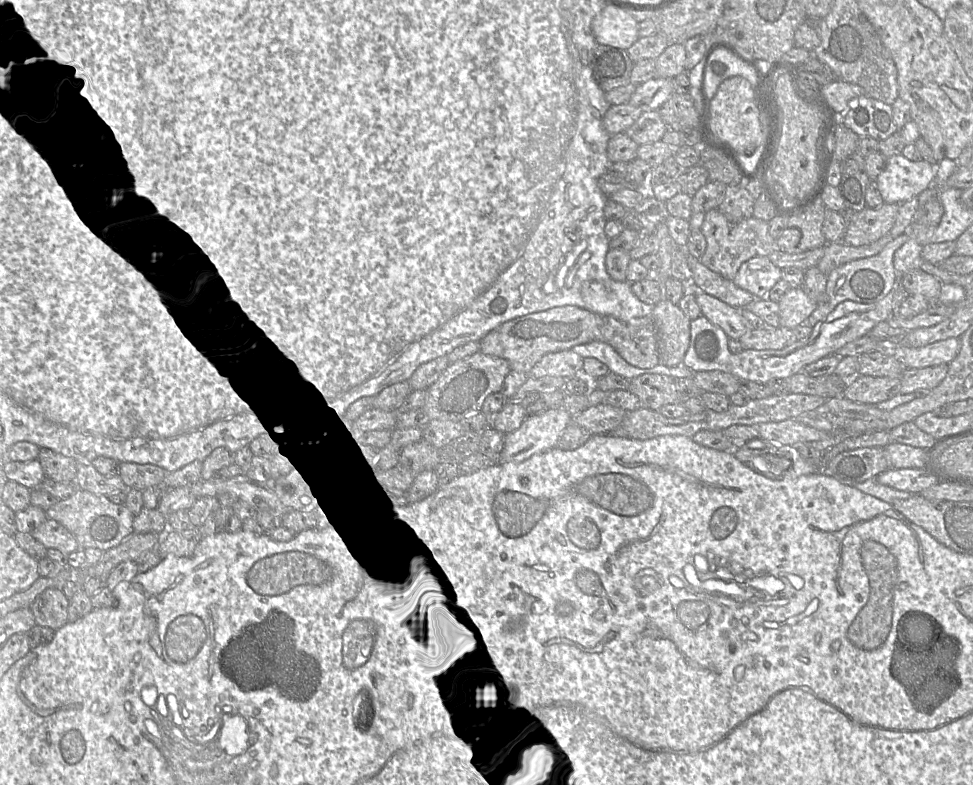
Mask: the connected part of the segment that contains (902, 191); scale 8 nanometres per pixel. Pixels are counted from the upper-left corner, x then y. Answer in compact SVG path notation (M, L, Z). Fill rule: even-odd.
M894 155L886 158L886 166L876 182L883 204L902 204L934 186L935 178L935 165Z

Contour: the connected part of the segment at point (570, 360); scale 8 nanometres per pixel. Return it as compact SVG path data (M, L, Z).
M570 349L563 350L544 355L529 371L528 377L572 377L581 373L581 367L581 356Z

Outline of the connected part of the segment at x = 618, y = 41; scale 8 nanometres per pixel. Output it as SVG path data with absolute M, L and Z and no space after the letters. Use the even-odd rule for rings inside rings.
M605 5L592 22L592 33L598 44L627 50L638 38L638 22L627 11Z

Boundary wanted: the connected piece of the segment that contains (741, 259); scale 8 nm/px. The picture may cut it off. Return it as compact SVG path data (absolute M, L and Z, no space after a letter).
M712 209L705 214L700 230L706 239L706 249L700 262L728 280L733 281L744 262L756 256L768 257L778 250L777 240L770 235L769 223L754 216L732 224L718 209Z

